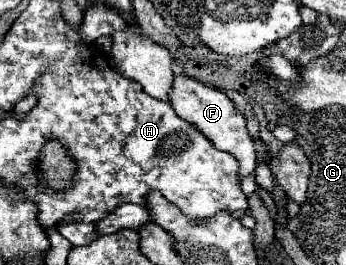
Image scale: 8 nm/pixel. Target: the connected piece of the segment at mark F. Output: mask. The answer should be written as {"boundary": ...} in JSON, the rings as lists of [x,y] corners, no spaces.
{"boundary":[[[176,75],[176,85],[172,87],[172,109],[176,111],[176,115],[188,123],[192,123],[204,137],[208,137],[212,141],[212,145],[220,151],[232,153],[240,165],[240,179],[244,179],[246,175],[250,175],[256,167],[256,149],[254,149],[254,141],[246,131],[246,121],[240,113],[236,113],[238,109],[234,107],[234,103],[218,89],[214,87],[206,87],[186,75]]]}

